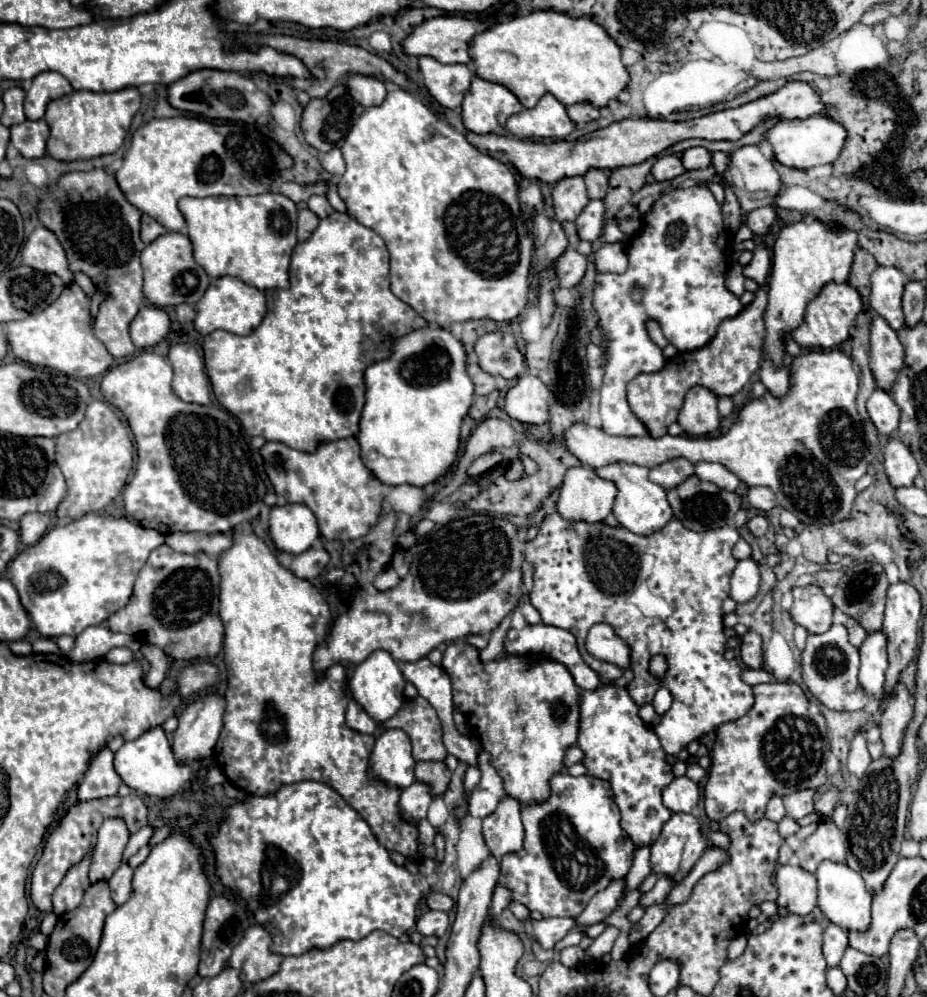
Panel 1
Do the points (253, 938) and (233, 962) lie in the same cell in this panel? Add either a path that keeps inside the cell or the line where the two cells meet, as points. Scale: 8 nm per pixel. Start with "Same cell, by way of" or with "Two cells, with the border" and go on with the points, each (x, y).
Same cell, by way of (245, 950)

